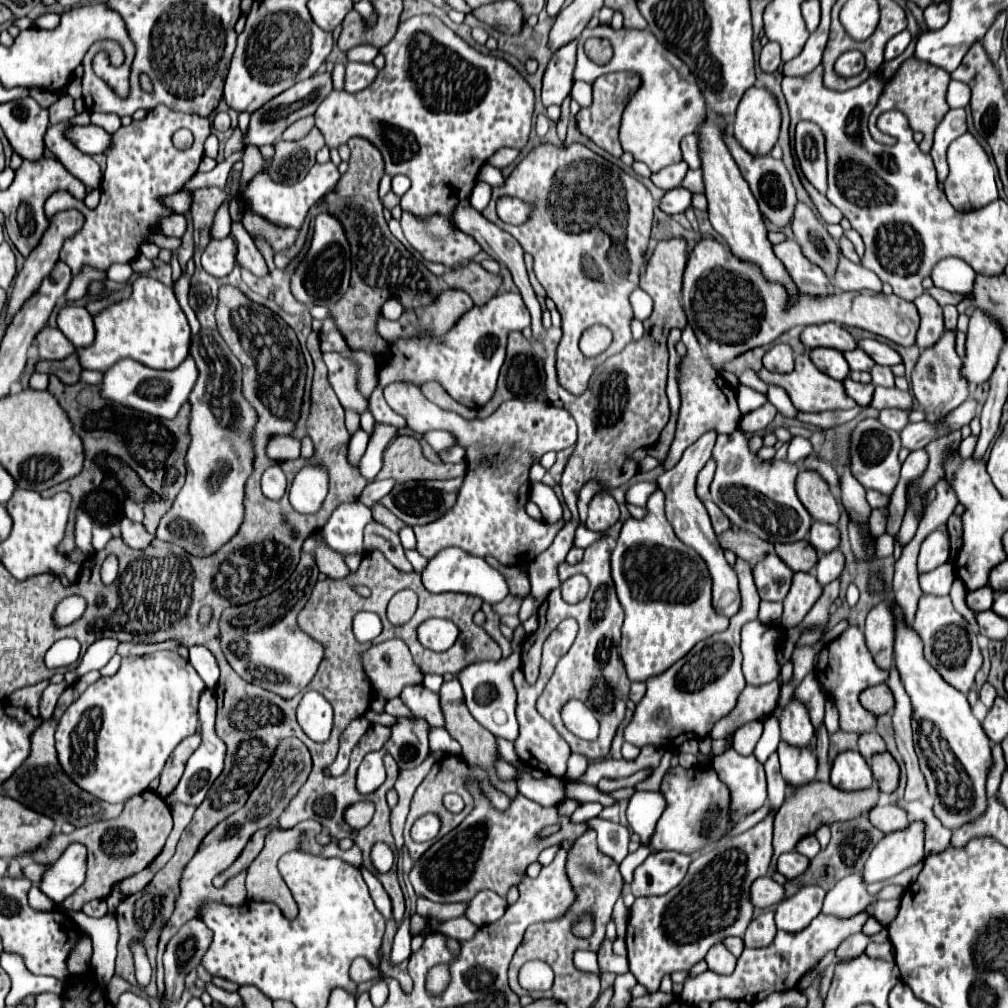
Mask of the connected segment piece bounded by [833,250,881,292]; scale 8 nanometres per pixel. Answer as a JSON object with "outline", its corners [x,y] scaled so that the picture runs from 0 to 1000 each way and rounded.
{"outline":[[[832,248],[832,262],[830,262],[830,270],[826,272],[828,282],[834,288],[874,288],[874,278],[860,266],[846,262],[842,256],[836,254],[836,250]]]}

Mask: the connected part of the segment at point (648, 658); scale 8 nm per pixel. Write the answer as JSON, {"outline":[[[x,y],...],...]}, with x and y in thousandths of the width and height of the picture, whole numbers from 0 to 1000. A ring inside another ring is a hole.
{"outline":[[[652,484],[642,498],[644,510],[638,516],[624,514],[620,516],[616,530],[612,534],[612,542],[606,548],[606,573],[610,577],[612,593],[620,607],[618,617],[618,635],[616,635],[616,653],[622,663],[622,671],[626,677],[640,677],[646,671],[658,669],[664,661],[676,655],[691,637],[707,631],[709,627],[717,627],[723,621],[723,613],[709,609],[705,601],[705,573],[701,569],[701,562],[689,546],[680,542],[664,522],[658,510],[660,490]]]}

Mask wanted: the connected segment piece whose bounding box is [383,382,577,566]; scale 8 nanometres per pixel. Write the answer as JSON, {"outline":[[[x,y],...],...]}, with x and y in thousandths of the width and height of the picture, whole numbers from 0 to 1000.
{"outline":[[[390,379],[380,385],[380,393],[382,393],[384,401],[404,417],[404,423],[410,429],[420,431],[422,425],[443,427],[453,433],[455,442],[459,442],[463,448],[463,472],[461,472],[459,484],[455,486],[455,494],[453,494],[453,500],[449,502],[449,506],[428,520],[410,522],[412,532],[414,532],[416,550],[420,550],[422,554],[430,554],[439,544],[457,544],[467,552],[481,554],[481,550],[483,550],[483,552],[489,552],[499,562],[511,562],[511,560],[523,558],[525,554],[533,554],[533,550],[537,550],[539,546],[543,546],[547,542],[549,534],[553,532],[553,528],[557,526],[561,516],[555,516],[553,522],[543,522],[541,518],[535,518],[535,516],[529,516],[523,512],[521,500],[525,496],[525,484],[527,484],[525,482],[525,464],[527,464],[529,456],[531,454],[535,456],[541,448],[545,448],[545,446],[555,448],[572,438],[572,421],[563,407],[551,405],[547,401],[539,401],[533,397],[527,397],[527,399],[503,397],[481,417],[463,417],[463,415],[459,417],[457,411],[438,407],[436,403],[426,399],[420,393],[418,385],[412,383],[410,379]]]}

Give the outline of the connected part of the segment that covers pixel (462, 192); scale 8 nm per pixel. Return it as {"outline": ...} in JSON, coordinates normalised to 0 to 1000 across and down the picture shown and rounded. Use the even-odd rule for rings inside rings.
{"outline":[[[416,14],[398,22],[390,40],[378,48],[378,54],[382,56],[382,67],[376,70],[370,85],[354,93],[328,91],[313,111],[313,125],[328,147],[342,143],[350,135],[368,139],[380,151],[382,171],[386,175],[402,173],[408,179],[408,192],[400,192],[398,196],[400,210],[418,218],[436,212],[453,226],[449,210],[457,198],[465,200],[477,165],[497,147],[517,149],[523,143],[529,123],[531,91],[503,60],[471,50],[428,14]]]}

